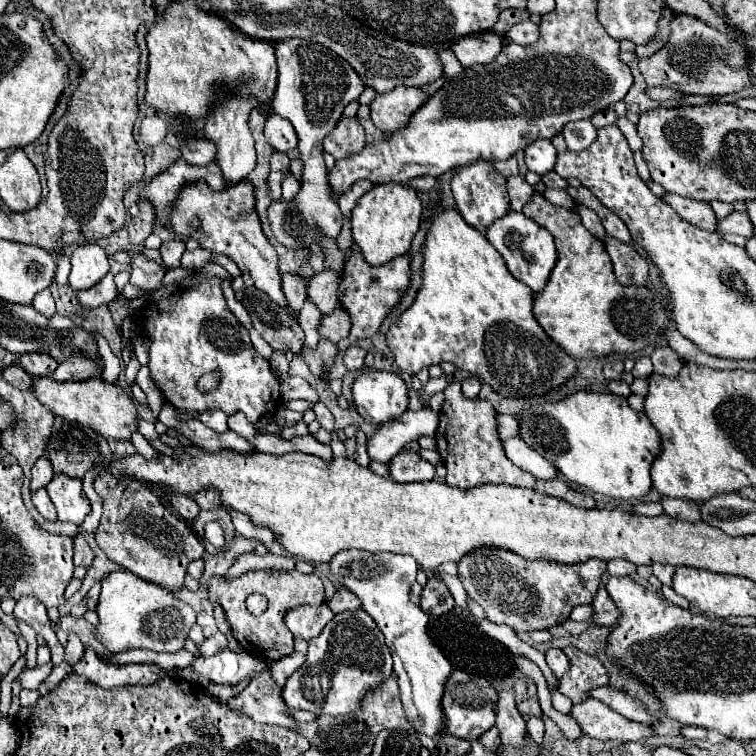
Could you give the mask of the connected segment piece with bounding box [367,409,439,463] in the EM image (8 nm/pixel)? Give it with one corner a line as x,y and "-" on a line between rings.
431,409
405,411
401,417
381,423
367,441
367,455
379,463
389,463
409,441
419,435
435,435
439,417

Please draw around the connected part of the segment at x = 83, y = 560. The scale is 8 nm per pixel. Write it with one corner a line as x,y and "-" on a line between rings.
77,535
77,537
73,539
73,543
75,543
75,559
73,559
73,563
75,563
77,567
89,569
89,567
93,565
93,559
95,559
89,543
85,541
83,535

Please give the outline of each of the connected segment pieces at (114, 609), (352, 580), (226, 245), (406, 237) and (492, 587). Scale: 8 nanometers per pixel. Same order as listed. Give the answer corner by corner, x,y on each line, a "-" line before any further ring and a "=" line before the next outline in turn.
115,571
101,581
97,617
99,625
95,627
95,639
107,655
129,649
175,653
183,649
183,641
195,623
195,611
189,605
175,599
163,587
153,585
129,571
=
363,549
341,551
329,561
331,579
339,581
341,587
353,591
361,599
361,607
373,617
373,621
385,635
385,643
393,655
393,671
399,681
401,701
409,723
417,731
429,737
437,737
443,729
443,685
453,667
429,635
429,615
419,605
413,605
409,601
417,569
417,561
409,555
371,553
=
195,181
181,187
177,201
171,207
171,231
183,239
197,239
199,245
211,253
227,255
237,263
243,273
253,277
257,289
265,291
275,303
285,305
281,291
281,275
277,271
277,253
261,231
259,217
255,213
253,187
247,181
229,185
225,191
213,191
205,181
=
383,183
375,185
371,191
367,191
355,205
351,213
351,233
355,245
361,249
361,255
365,261
373,267
387,263
395,257
401,257
409,251
411,239
419,231
421,223
421,199
417,193
405,185
399,183
=
477,549
461,559
459,563
459,579
467,591
467,595
479,603
487,619
501,625
509,625
513,631
535,631
535,629
549,629
569,619
569,613
577,605
589,605
599,589
607,565
601,559
589,559
577,565
557,565
557,563
543,563
543,561
525,561
511,551
503,549

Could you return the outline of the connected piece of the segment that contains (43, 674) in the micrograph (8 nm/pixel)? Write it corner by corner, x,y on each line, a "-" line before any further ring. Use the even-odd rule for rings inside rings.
51,663
43,665
43,667
35,667
35,669
25,667
25,669
19,673
17,681
19,681
19,685
21,685
23,689
37,689
39,683
43,683
43,679
47,679
47,675
51,673
52,669
53,665
51,665

